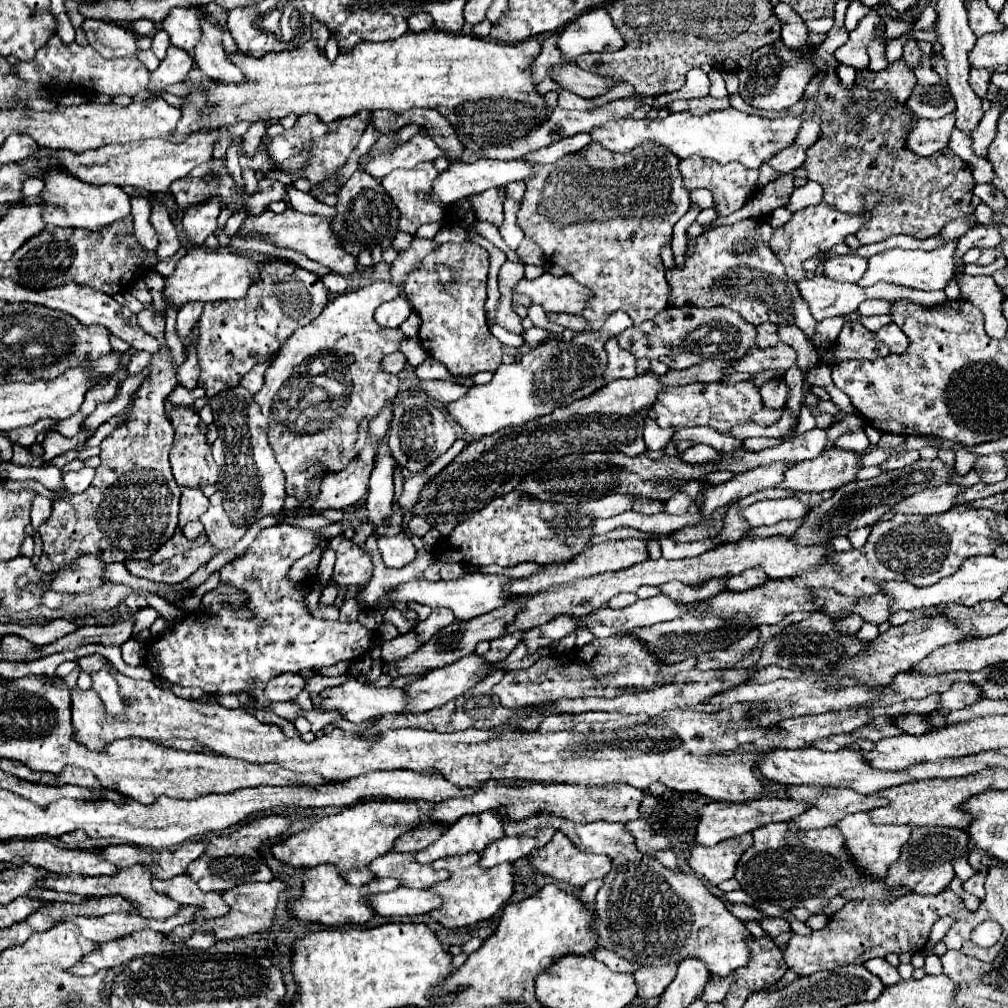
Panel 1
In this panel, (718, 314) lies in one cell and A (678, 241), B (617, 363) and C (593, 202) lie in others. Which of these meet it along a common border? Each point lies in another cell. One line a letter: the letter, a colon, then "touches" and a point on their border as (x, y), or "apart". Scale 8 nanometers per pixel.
A: apart
B: touches (624, 348)
C: touches (653, 317)

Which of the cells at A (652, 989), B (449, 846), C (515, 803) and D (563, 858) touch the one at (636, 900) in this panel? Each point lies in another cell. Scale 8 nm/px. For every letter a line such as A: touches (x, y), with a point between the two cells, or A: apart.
A: touches (660, 963)
B: touches (503, 824)
C: touches (564, 817)
D: touches (587, 851)

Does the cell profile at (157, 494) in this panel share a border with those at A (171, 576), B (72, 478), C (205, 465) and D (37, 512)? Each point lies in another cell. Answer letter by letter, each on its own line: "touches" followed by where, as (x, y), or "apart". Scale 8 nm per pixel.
A: touches (136, 559)
B: touches (87, 487)
C: touches (169, 453)
D: touches (45, 519)

